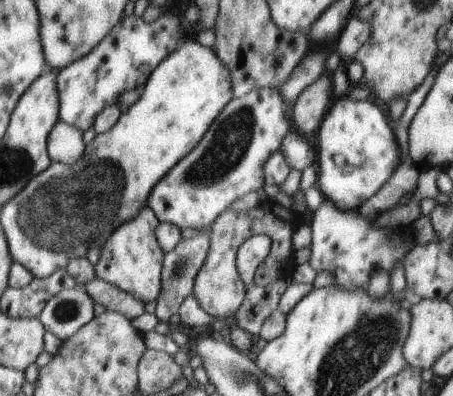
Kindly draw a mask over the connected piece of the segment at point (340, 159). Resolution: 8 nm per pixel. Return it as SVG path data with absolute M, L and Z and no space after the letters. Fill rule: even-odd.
M342 95L317 130L319 177L316 180L325 200L340 211L357 210L371 198L401 164L400 150L391 122L374 100L359 101Z

